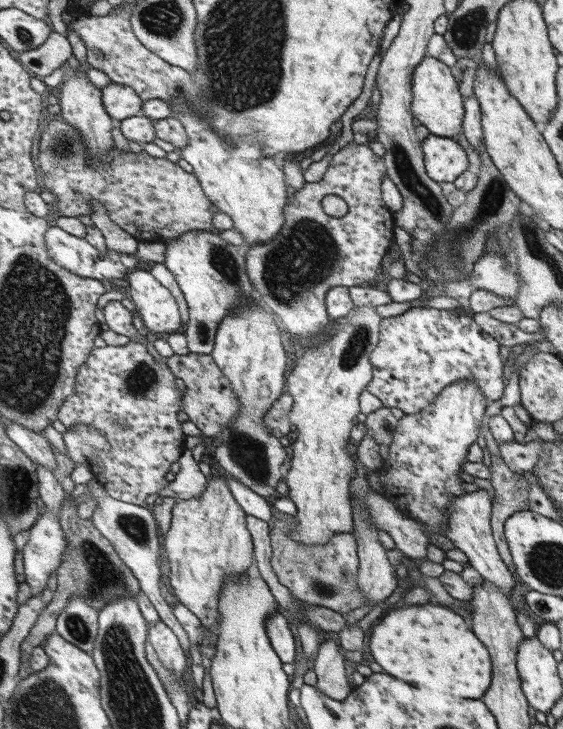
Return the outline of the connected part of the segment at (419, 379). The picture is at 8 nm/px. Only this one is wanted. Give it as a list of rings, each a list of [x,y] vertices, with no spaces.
[[[412,307],[382,322],[382,342],[377,345],[378,350],[372,352],[373,381],[366,391],[376,396],[388,409],[398,408],[405,414],[418,414],[432,405],[444,388],[458,382],[476,382],[476,388],[482,390],[487,401],[497,401],[504,394],[506,382],[502,377],[504,363],[500,359],[500,344],[471,317],[462,316],[462,311]]]

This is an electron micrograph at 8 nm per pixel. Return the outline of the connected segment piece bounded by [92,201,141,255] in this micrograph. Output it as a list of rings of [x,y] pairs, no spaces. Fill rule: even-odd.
[[[98,201],[93,207],[95,210],[93,222],[102,229],[109,248],[135,255],[141,242],[112,218],[109,208],[103,202]]]

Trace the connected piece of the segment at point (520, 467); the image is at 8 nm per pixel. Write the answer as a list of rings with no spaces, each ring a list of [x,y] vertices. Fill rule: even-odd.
[[[517,441],[506,442],[500,447],[501,458],[513,473],[520,477],[526,471],[532,471],[540,460],[542,442],[519,444]]]

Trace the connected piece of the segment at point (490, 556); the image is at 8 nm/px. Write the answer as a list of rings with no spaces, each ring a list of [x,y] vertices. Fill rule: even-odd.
[[[479,489],[462,494],[449,507],[449,523],[445,535],[456,548],[460,548],[466,554],[469,564],[478,570],[484,580],[499,586],[500,590],[509,597],[516,588],[517,581],[497,550],[496,539],[493,537],[492,511],[493,501],[486,490]]]

